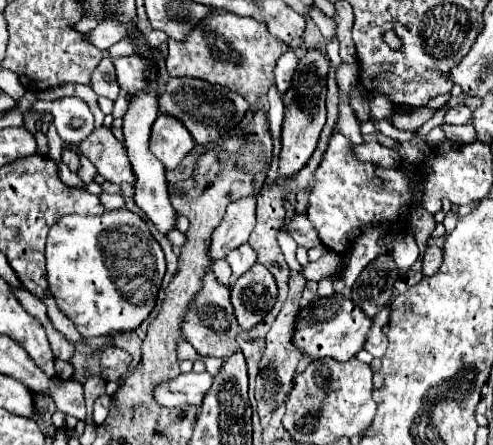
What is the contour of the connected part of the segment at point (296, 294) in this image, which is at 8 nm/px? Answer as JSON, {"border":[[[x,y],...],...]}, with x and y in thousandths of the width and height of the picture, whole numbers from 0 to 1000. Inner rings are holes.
{"border":[[[590,618],[586,622],[582,676],[578,676],[574,694],[566,699],[558,726],[550,730],[550,739],[542,748],[542,784],[538,784],[533,807],[525,816],[525,843],[521,843],[521,861],[517,861],[517,897],[521,897],[525,937],[538,937],[542,928],[558,924],[586,892],[586,879],[590,879],[590,865],[594,865],[590,861],[594,838],[598,838],[598,825],[602,825],[602,816],[611,807],[611,793],[590,775],[590,757],[594,757],[594,735],[598,735],[598,712],[602,712],[615,645],[619,645],[615,618]]]}

